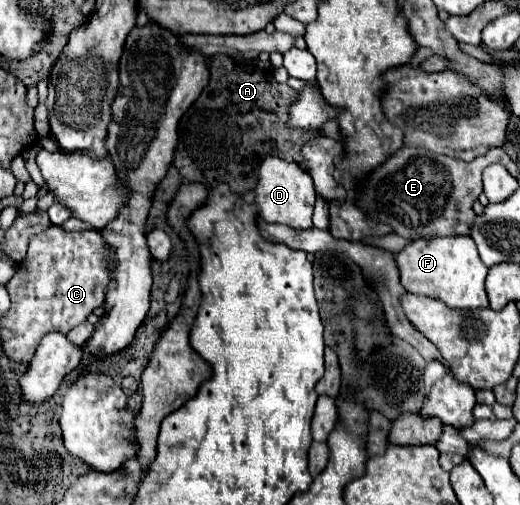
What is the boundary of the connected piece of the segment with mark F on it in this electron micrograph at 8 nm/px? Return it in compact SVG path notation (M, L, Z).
M471 237L417 239L397 255L397 267L401 271L401 285L409 293L441 299L451 309L481 309L489 305L485 293L485 277L489 269L479 259L477 245Z

